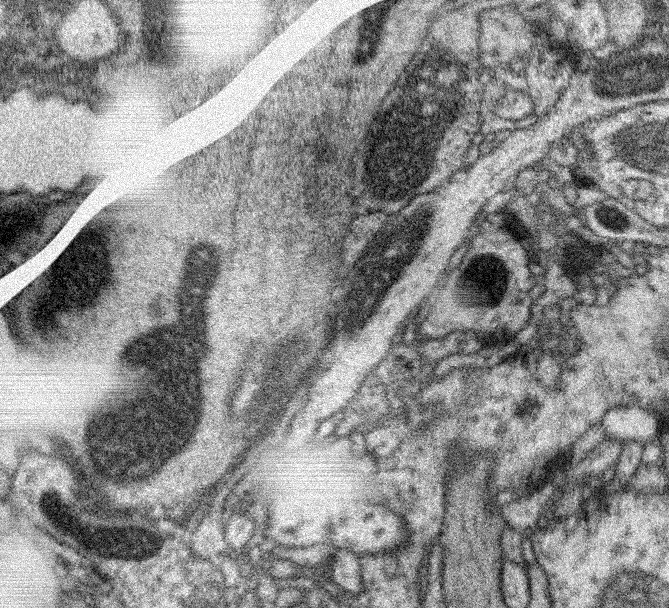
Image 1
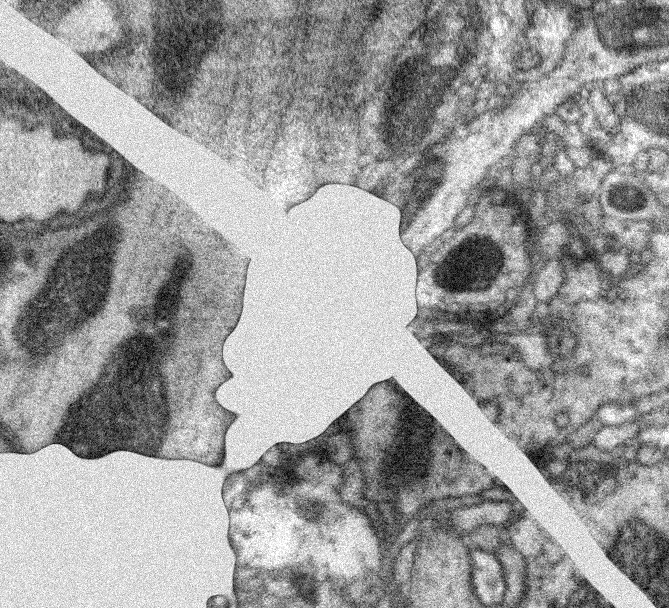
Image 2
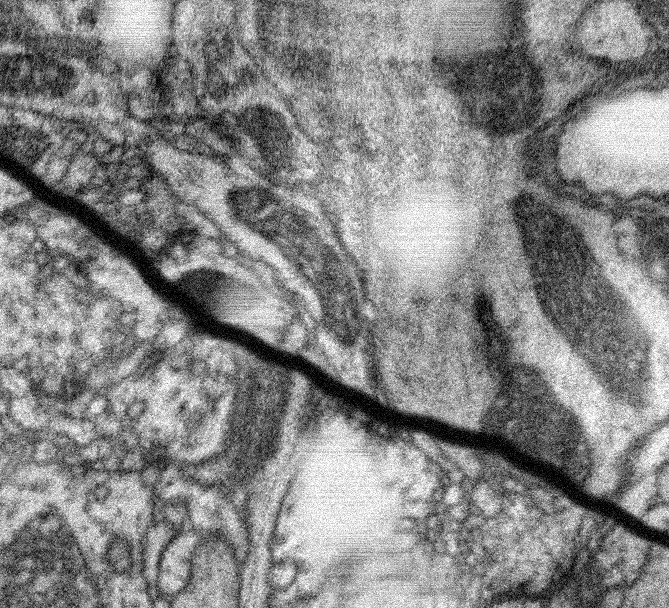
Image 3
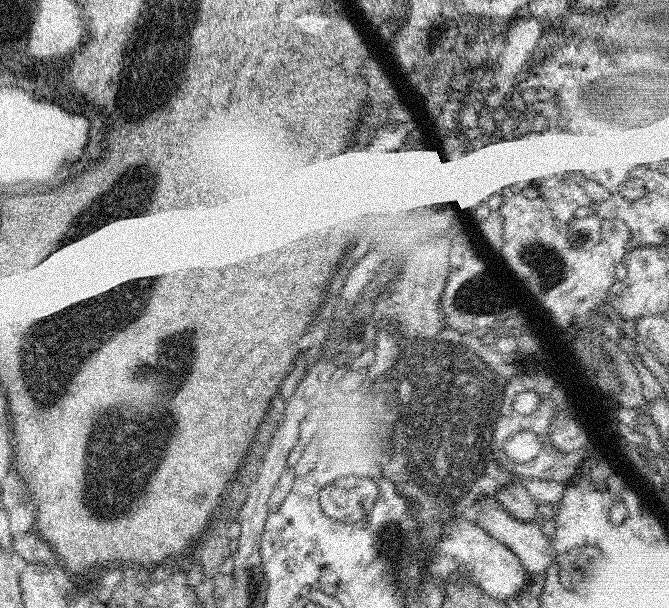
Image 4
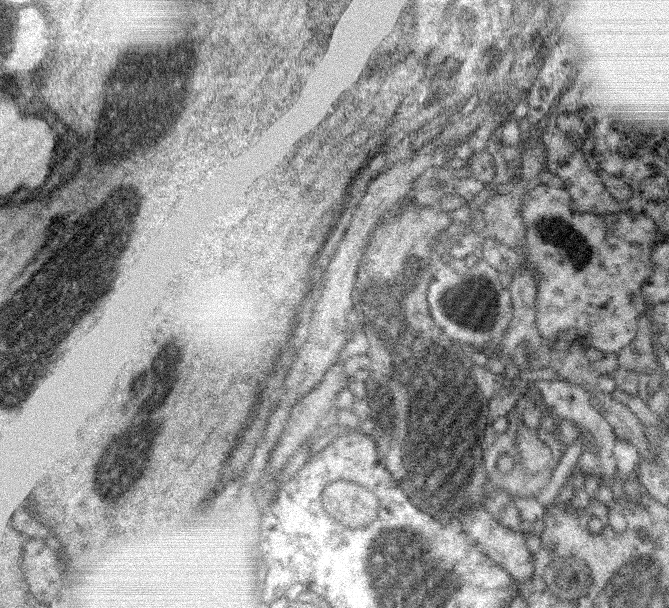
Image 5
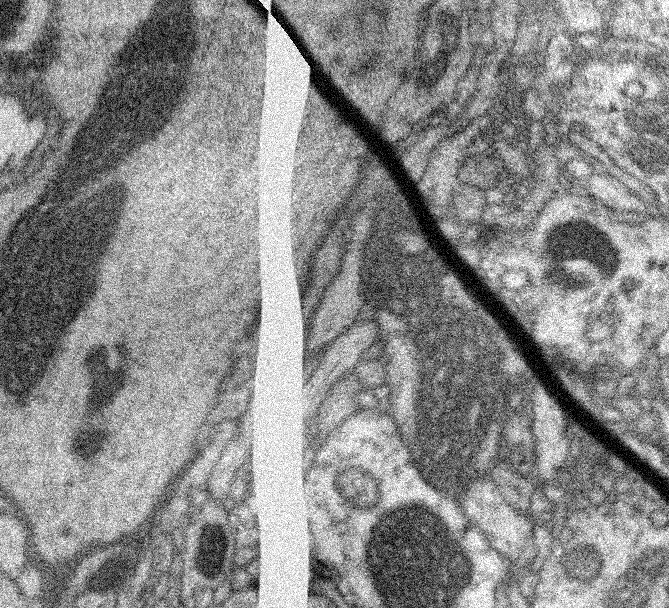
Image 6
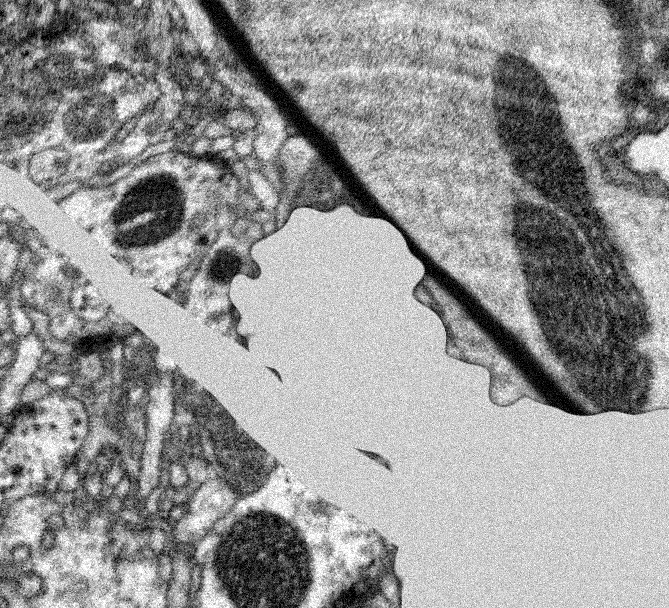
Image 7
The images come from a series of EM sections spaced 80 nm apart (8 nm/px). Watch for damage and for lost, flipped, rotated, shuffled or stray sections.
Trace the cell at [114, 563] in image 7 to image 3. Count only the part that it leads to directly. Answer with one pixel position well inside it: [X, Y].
[35, 585]

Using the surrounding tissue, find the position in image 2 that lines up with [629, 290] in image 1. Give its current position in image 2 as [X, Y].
[633, 284]

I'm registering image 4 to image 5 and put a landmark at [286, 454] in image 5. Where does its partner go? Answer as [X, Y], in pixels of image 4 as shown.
[290, 465]

